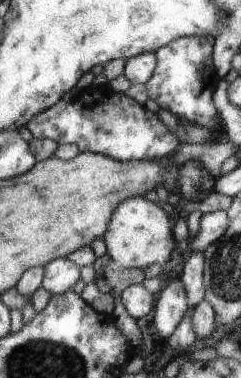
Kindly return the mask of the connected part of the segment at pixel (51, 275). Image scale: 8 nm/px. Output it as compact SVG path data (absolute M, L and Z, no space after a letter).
M57 258L44 265L42 286L52 295L63 295L79 281L79 266L67 258Z

